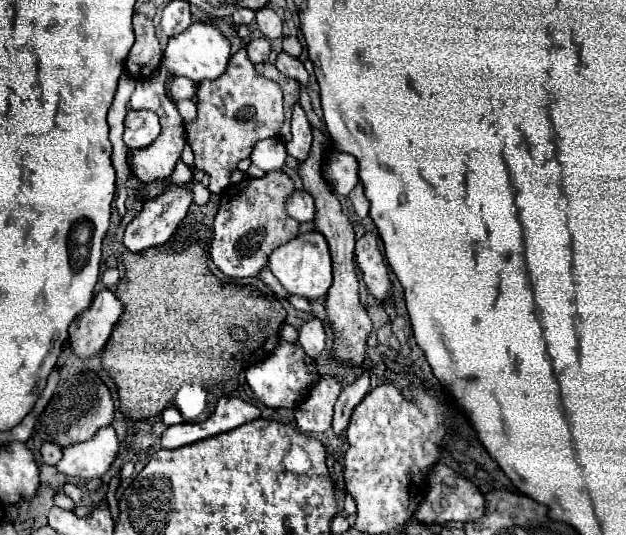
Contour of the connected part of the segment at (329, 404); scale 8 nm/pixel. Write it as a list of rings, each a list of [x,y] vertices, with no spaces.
[[[320,378],[308,398],[296,408],[296,422],[302,432],[326,432],[332,426],[334,402],[342,382],[336,378]]]

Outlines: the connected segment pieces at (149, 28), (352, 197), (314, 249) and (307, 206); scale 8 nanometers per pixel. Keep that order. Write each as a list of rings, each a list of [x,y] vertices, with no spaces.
[[[134,14],[134,34],[136,42],[126,58],[124,68],[134,80],[146,80],[146,76],[152,76],[158,70],[162,60],[162,48],[152,18]]]
[[[356,184],[354,190],[348,194],[348,200],[352,202],[354,206],[354,212],[360,216],[360,218],[366,218],[368,216],[368,200],[362,192],[362,184]]]
[[[316,230],[306,232],[306,234],[298,234],[290,242],[278,246],[268,258],[268,268],[272,270],[272,274],[280,280],[280,284],[290,294],[298,294],[308,300],[316,300],[320,296],[326,296],[326,292],[332,284],[332,260],[330,260],[328,244],[326,244],[324,236]]]
[[[294,192],[294,196],[286,204],[286,210],[298,222],[312,222],[314,220],[314,200],[310,198],[308,192]]]

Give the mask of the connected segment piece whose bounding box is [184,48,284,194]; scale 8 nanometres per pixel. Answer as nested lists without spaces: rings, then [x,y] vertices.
[[[240,48],[228,62],[226,72],[216,80],[202,80],[198,84],[198,118],[184,122],[186,142],[196,156],[196,168],[210,176],[210,192],[220,194],[228,184],[236,164],[250,158],[252,146],[264,138],[278,134],[284,122],[282,90],[276,82],[260,76],[248,60],[246,50]]]

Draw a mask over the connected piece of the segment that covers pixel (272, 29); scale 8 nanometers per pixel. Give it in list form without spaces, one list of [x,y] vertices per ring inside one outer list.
[[[270,8],[258,10],[256,12],[256,24],[258,24],[260,32],[268,40],[282,38],[282,20],[280,20],[280,16],[274,10],[270,10]]]

